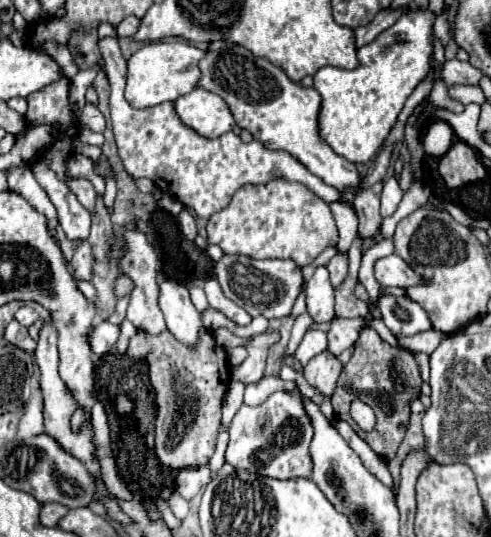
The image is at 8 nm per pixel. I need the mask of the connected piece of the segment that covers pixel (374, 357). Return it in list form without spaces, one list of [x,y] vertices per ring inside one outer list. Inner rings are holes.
[[[365,327],[355,343],[355,353],[351,357],[351,361],[343,367],[337,387],[331,395],[333,401],[333,409],[335,415],[339,419],[345,419],[355,431],[357,435],[385,461],[391,461],[405,437],[405,429],[409,425],[409,405],[413,399],[419,397],[419,385],[421,385],[421,373],[419,373],[419,365],[415,363],[413,355],[401,349],[391,347],[389,343],[385,343],[379,333],[375,329]],[[355,397],[363,403],[367,403],[377,417],[375,429],[373,431],[363,431],[349,413],[349,405],[351,401],[355,401]]]

